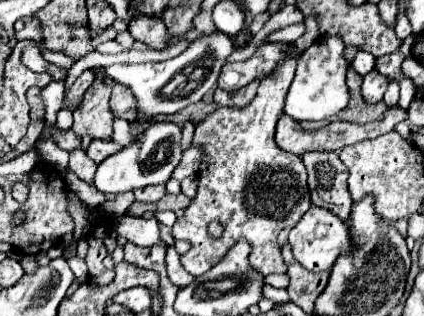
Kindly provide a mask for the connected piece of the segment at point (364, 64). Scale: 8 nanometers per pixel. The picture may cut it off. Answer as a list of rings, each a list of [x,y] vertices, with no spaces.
[[[360,51],[360,53],[356,55],[356,59],[352,61],[352,67],[354,67],[356,73],[360,73],[360,75],[370,73],[370,71],[374,69],[374,65],[376,65],[376,57],[374,57],[372,53],[364,53],[364,51]]]

